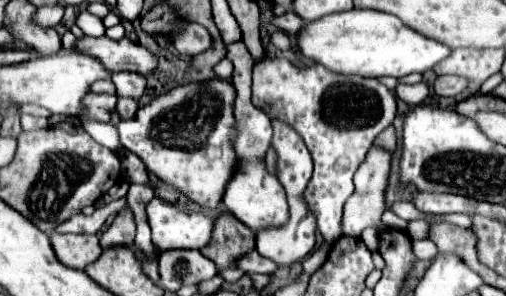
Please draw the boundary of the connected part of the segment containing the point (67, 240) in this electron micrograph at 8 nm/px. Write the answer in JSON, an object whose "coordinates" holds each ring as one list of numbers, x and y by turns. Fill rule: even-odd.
{"coordinates":[[50,235,50,243,58,261,72,269,86,269,86,265,94,263,100,255,98,235]]}

